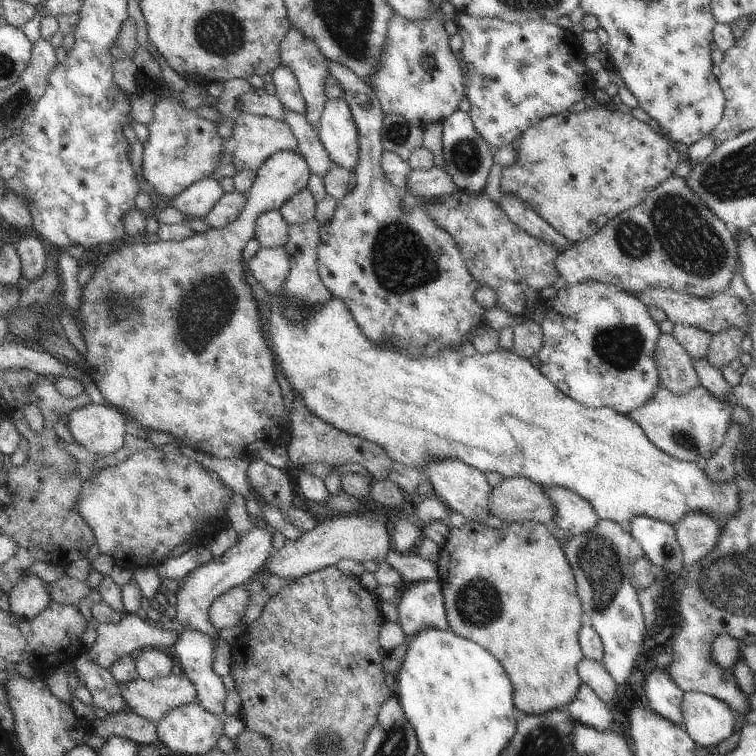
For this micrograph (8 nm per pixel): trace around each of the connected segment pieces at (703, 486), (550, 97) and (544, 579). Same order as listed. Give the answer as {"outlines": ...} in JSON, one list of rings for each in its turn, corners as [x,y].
{"outlines":[[[[278,294],[276,298],[273,298],[269,306],[269,315],[264,316],[258,308],[258,318],[260,318],[260,324],[264,330],[268,330],[268,346],[274,344],[274,368],[278,365],[279,369],[288,381],[290,388],[293,388],[293,392],[298,392],[298,396],[302,398],[302,402],[306,404],[306,408],[318,416],[320,420],[324,420],[326,424],[332,424],[334,428],[342,430],[352,436],[360,436],[362,440],[366,442],[374,442],[378,446],[382,446],[382,450],[386,450],[386,454],[390,456],[390,460],[393,463],[404,464],[403,466],[410,466],[415,468],[421,474],[424,472],[424,466],[432,460],[444,460],[444,458],[454,458],[454,460],[460,460],[467,466],[476,468],[484,474],[490,472],[498,472],[504,479],[513,478],[514,476],[524,476],[532,482],[536,482],[540,485],[546,486],[564,486],[572,492],[576,492],[580,498],[584,498],[596,512],[596,515],[600,519],[608,519],[613,522],[624,522],[624,520],[632,521],[638,516],[646,516],[656,518],[656,520],[662,520],[668,522],[676,527],[676,524],[690,512],[700,510],[704,514],[710,514],[710,518],[718,520],[720,526],[725,528],[730,518],[734,514],[738,514],[740,510],[740,488],[734,479],[726,484],[716,484],[716,482],[710,482],[708,474],[704,472],[702,465],[694,462],[680,462],[668,454],[664,454],[662,450],[658,450],[654,444],[646,438],[642,428],[630,418],[630,416],[622,415],[609,407],[603,408],[589,408],[576,402],[563,394],[548,378],[545,378],[538,368],[534,368],[534,364],[526,358],[520,358],[514,350],[505,350],[501,346],[494,352],[488,354],[479,354],[472,348],[472,346],[466,346],[466,352],[462,354],[456,348],[446,348],[446,350],[440,350],[436,356],[420,356],[420,358],[412,358],[410,354],[404,354],[402,350],[394,350],[394,346],[386,346],[386,348],[374,348],[370,344],[370,340],[362,334],[360,326],[354,321],[354,316],[350,313],[350,310],[346,308],[346,304],[337,298],[332,296],[330,302],[322,304],[322,306],[314,306],[316,310],[310,310],[314,314],[310,314],[312,318],[306,322],[306,328],[304,324],[290,324],[282,312],[282,304],[284,304],[284,296]]],[[[456,13],[454,23],[464,46],[458,55],[467,75],[466,104],[476,132],[493,149],[518,140],[528,128],[553,115],[558,115],[588,96],[594,95],[596,73],[586,68],[587,54],[581,48],[578,37],[546,20],[506,22],[500,18],[469,16]]],[[[530,520],[522,523],[510,523],[506,528],[489,528],[486,525],[467,522],[462,528],[451,528],[450,535],[446,540],[446,544],[441,548],[441,552],[437,561],[439,582],[441,584],[446,610],[446,620],[449,629],[458,637],[465,640],[472,640],[476,644],[480,644],[482,648],[486,648],[494,658],[498,658],[502,662],[503,671],[508,674],[511,684],[513,685],[513,704],[518,710],[526,713],[526,715],[538,716],[544,714],[548,710],[558,709],[564,705],[570,704],[580,686],[583,684],[576,672],[578,662],[583,660],[582,650],[579,644],[579,633],[582,627],[583,608],[581,601],[577,596],[577,586],[575,576],[570,568],[570,564],[566,559],[564,547],[560,547],[558,540],[550,534],[544,523],[534,522]]]]}

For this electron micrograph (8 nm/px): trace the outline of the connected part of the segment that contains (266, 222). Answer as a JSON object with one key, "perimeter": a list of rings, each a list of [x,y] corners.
{"perimeter":[[[276,210],[264,212],[256,220],[255,239],[260,247],[279,248],[285,246],[288,240],[289,225]]]}

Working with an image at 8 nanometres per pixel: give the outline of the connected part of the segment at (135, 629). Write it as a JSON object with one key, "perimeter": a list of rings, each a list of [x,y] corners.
{"perimeter":[[[171,604],[168,606],[169,611],[164,616],[163,628],[150,626],[146,624],[136,613],[124,613],[124,616],[116,624],[98,624],[96,628],[97,639],[90,650],[87,650],[90,662],[110,670],[112,664],[121,657],[132,655],[136,650],[156,649],[171,652],[175,643],[184,632],[183,627],[178,624],[176,616],[172,613]]]}

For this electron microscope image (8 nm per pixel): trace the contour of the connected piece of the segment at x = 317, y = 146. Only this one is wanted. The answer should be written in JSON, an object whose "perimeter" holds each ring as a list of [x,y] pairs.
{"perimeter":[[[286,109],[284,121],[296,136],[299,152],[306,160],[311,174],[316,174],[320,178],[328,176],[332,162],[320,141],[317,129],[308,122],[305,116],[288,109]]]}

